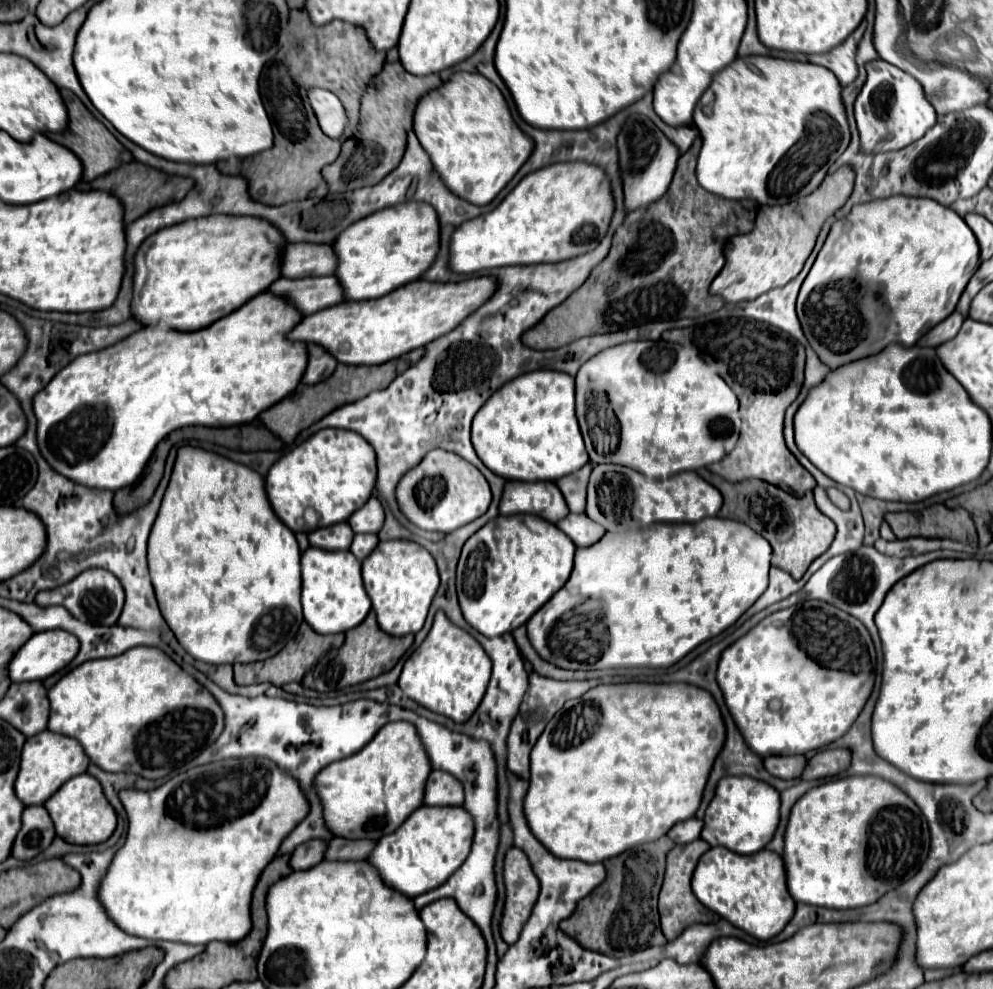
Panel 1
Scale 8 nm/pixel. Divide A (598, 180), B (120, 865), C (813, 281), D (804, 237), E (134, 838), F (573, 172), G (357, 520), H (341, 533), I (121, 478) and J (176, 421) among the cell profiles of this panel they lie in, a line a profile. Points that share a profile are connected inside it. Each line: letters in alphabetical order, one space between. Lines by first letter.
A F
B E
C
D
G
H
I J

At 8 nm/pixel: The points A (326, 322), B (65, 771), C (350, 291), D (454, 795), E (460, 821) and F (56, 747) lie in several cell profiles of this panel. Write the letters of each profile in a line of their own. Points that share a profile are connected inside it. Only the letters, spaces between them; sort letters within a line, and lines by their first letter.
A
B F
C
D
E

